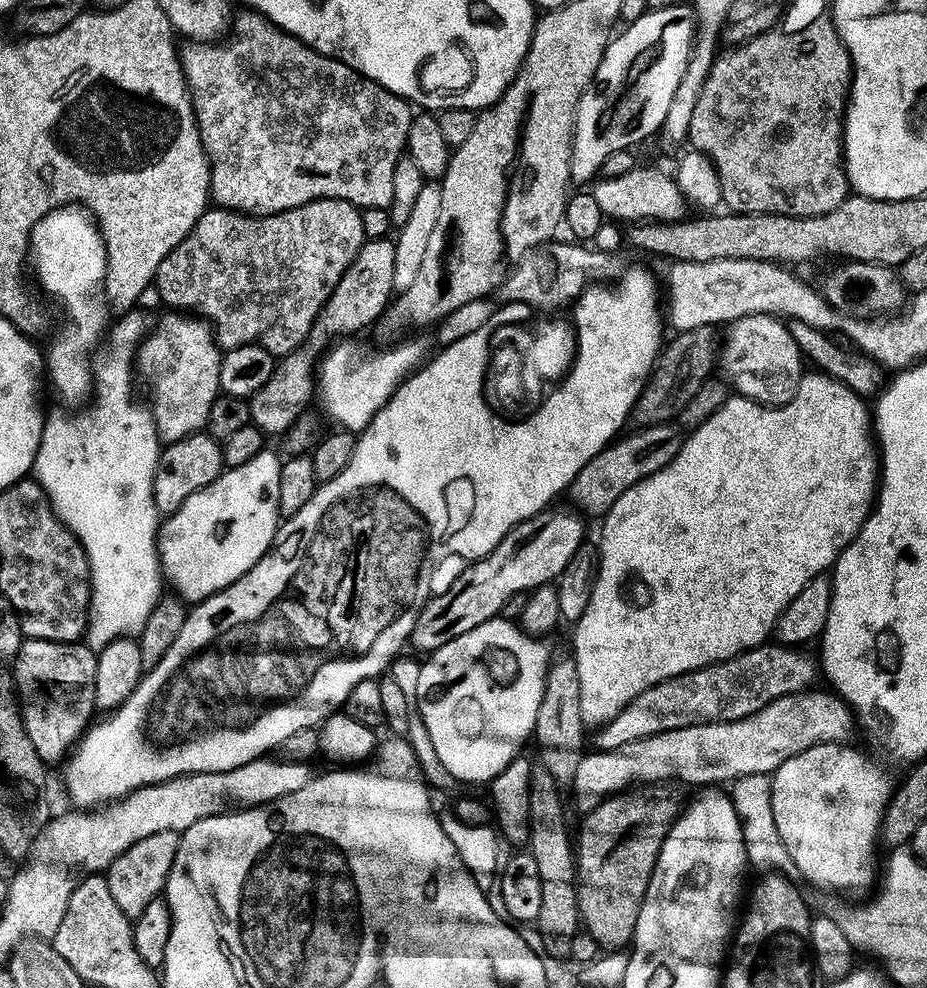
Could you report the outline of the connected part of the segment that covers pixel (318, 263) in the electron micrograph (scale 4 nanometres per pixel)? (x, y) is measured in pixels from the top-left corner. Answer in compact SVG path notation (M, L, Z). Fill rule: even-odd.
M331 198L311 200L309 204L303 204L285 212L275 212L269 216L241 214L219 206L209 207L208 211L203 212L198 218L198 222L192 227L187 238L174 250L170 250L170 254L166 254L166 258L162 258L162 266L158 266L156 271L154 292L157 292L168 303L167 307L169 309L183 310L188 314L199 314L207 320L215 331L216 342L221 349L237 348L255 342L261 344L271 356L277 358L285 356L286 353L293 352L304 343L322 310L322 306L326 306L334 286L338 286L342 274L346 274L350 262L354 262L354 256L358 254L358 250L364 245L366 237L362 230L360 213L361 209L357 208L355 204Z

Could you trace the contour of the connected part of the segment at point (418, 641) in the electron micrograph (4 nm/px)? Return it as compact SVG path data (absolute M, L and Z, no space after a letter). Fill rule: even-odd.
M555 508L515 524L490 554L465 563L465 568L453 578L445 592L437 596L435 593L425 600L410 637L411 647L431 654L446 642L466 634L466 630L474 630L474 626L482 626L482 622L497 619L511 596L519 592L527 594L533 588L558 581L575 552L585 543L586 536L584 524L579 520L581 517L575 511L563 512Z

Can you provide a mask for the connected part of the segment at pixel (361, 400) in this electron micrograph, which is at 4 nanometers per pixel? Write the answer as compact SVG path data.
M404 340L373 356L359 356L352 342L337 343L318 364L318 404L320 400L325 414L336 423L333 425L359 434L396 392L396 387L421 367L423 356L424 344L420 340Z

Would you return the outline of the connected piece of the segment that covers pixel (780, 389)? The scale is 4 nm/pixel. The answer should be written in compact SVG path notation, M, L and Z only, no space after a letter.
M754 314L731 321L726 330L728 330L728 337L725 340L723 337L722 347L718 352L718 368L724 371L723 379L739 395L747 396L749 400L754 400L757 404L779 406L790 402L798 390L801 378L806 375L806 361L800 355L800 347L792 337L789 325L783 319L775 316Z

